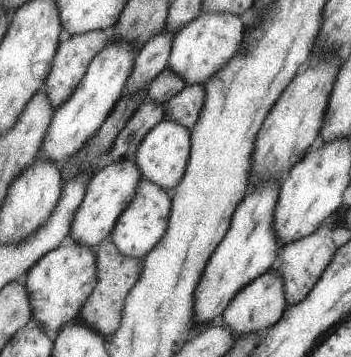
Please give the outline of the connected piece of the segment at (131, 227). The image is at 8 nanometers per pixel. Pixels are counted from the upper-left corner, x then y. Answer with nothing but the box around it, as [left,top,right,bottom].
[111,178,172,257]

